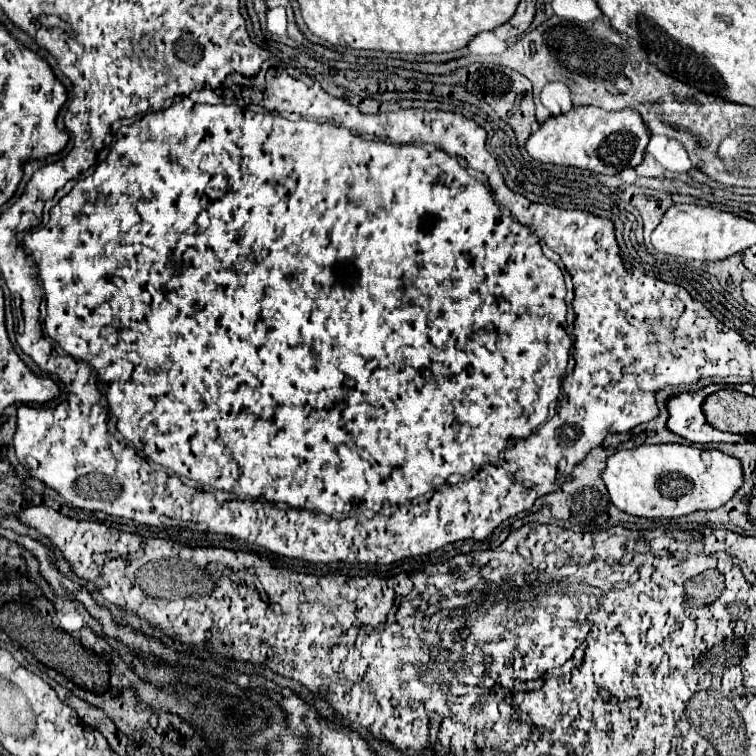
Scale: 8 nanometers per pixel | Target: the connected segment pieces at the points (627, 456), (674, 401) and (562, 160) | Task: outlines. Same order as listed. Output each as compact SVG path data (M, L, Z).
M653 444L611 454L601 480L609 490L611 502L621 512L643 518L677 518L723 506L743 484L743 472L737 458L719 450L703 450L687 444Z
M713 384L697 390L697 392L681 392L675 396L667 398L667 412L669 412L669 420L667 420L667 428L697 444L699 442L699 396L707 396L713 392Z
M581 106L545 120L539 130L527 138L525 150L539 162L575 166L597 174L617 174L625 166L635 168L643 160L647 144L649 130L633 108L609 112L597 106Z

